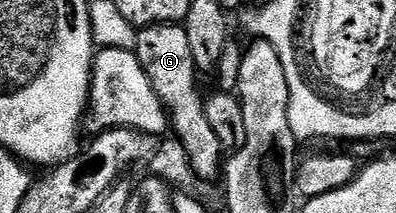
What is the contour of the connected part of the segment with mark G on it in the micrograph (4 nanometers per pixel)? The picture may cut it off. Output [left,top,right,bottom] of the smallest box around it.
[134,23,225,183]

